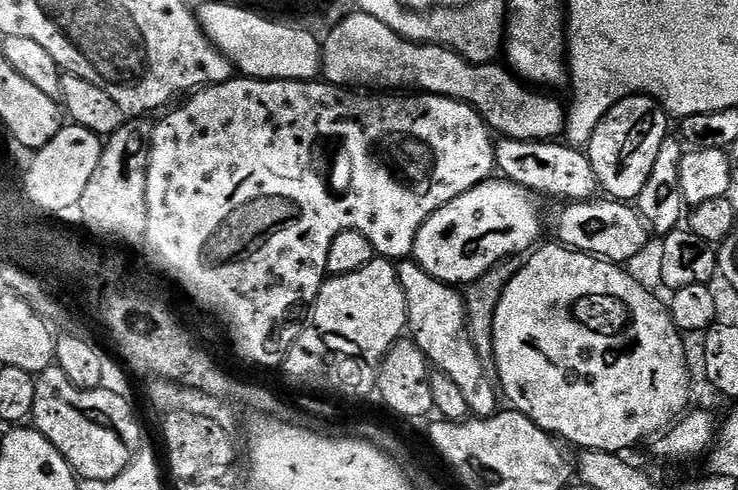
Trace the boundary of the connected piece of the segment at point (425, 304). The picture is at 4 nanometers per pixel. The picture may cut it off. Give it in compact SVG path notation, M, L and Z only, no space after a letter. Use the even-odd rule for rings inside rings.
M405 258L399 261L396 273L402 286L402 294L406 296L407 331L410 333L410 339L419 346L424 357L428 359L429 365L435 371L444 372L446 378L451 378L454 381L454 386L458 386L458 390L462 390L462 394L466 397L468 411L473 417L496 415L498 411L498 405L496 405L498 389L490 386L490 382L486 382L486 374L482 374L482 362L478 362L478 354L468 337L468 314L464 311L465 297L461 293L459 296L456 293L459 291L453 285L442 282L426 270L422 270L422 266L416 263L415 259Z

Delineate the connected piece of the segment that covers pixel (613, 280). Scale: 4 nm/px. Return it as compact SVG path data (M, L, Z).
M559 242L551 243L545 248L537 247L527 257L529 260L525 259L521 263L496 307L492 333L494 334L496 369L500 375L503 399L505 396L512 403L509 405L515 411L526 414L531 420L536 421L541 430L555 434L561 441L569 440L570 443L577 444L577 449L627 453L627 448L634 447L639 440L646 439L647 441L661 430L667 429L689 407L688 388L692 384L692 377L688 374L684 337L672 321L672 313L666 307L665 301L663 304L654 293L647 292L630 273L624 272L628 270L621 265L614 264L611 260L602 260L588 252L575 252L573 248L565 248Z

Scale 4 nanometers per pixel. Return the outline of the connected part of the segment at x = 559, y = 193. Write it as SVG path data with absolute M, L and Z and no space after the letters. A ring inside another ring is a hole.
M507 138L497 139L494 145L499 175L512 184L527 188L529 192L539 194L541 197L557 196L560 202L590 200L597 195L596 175L588 161L587 151L572 148L566 142L537 142Z

